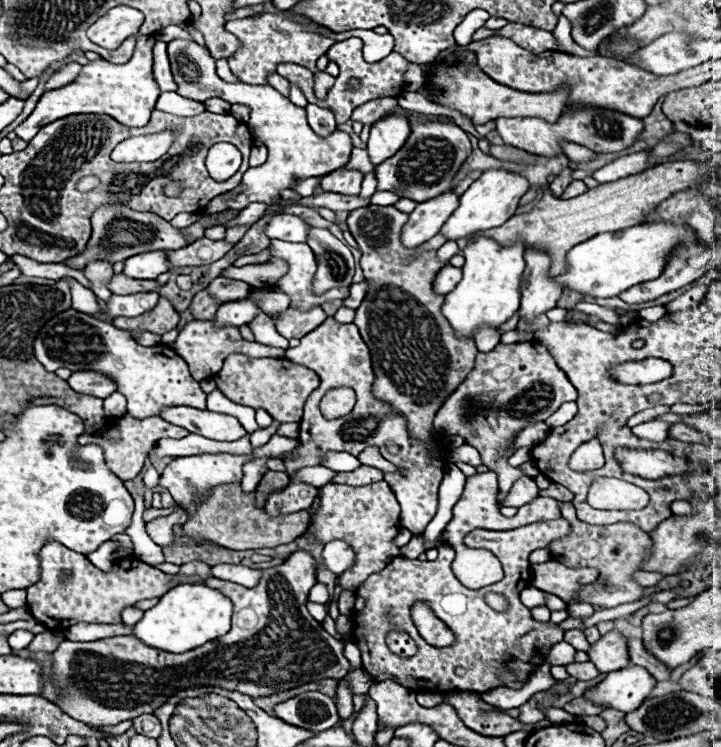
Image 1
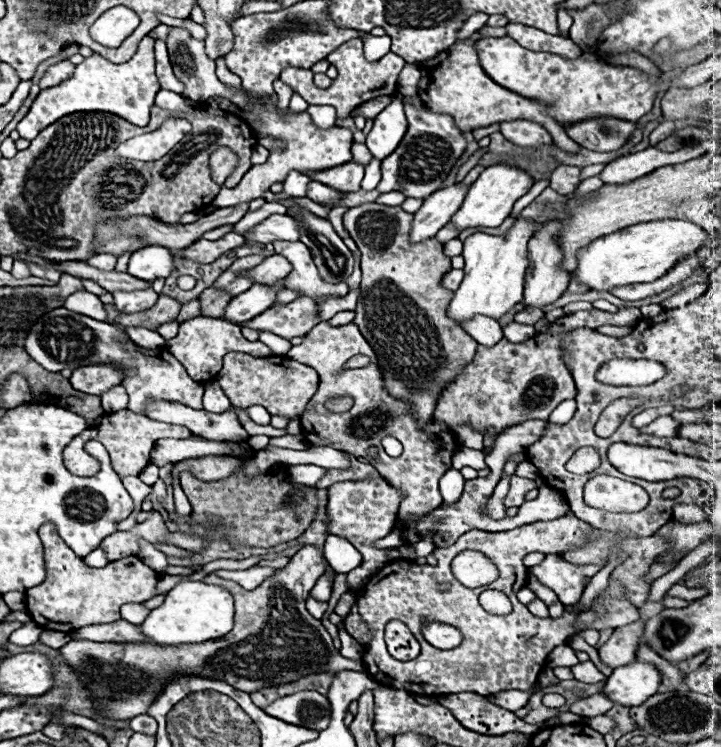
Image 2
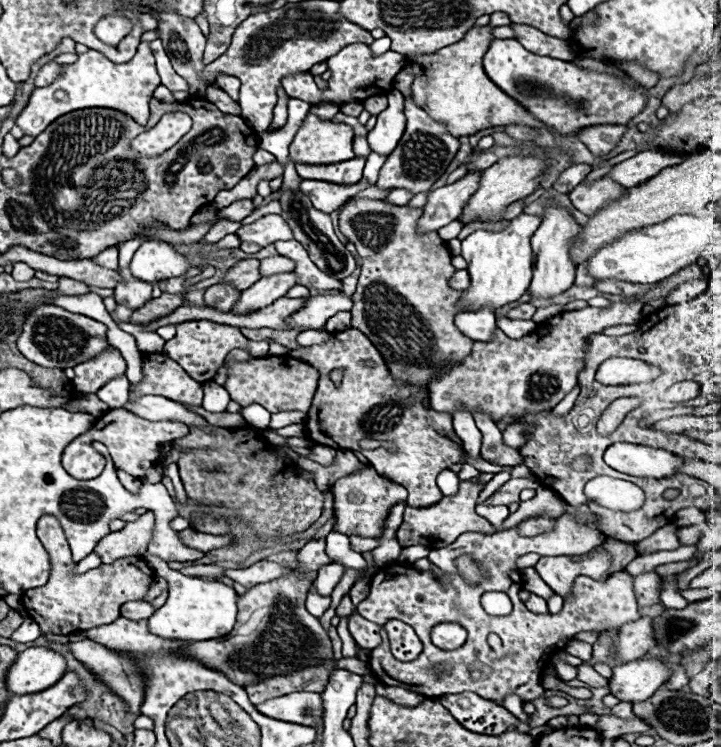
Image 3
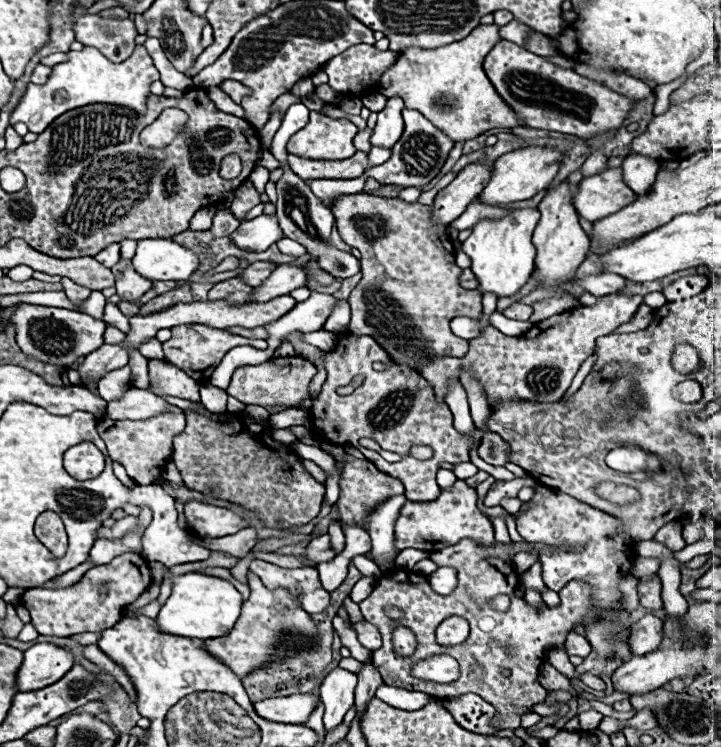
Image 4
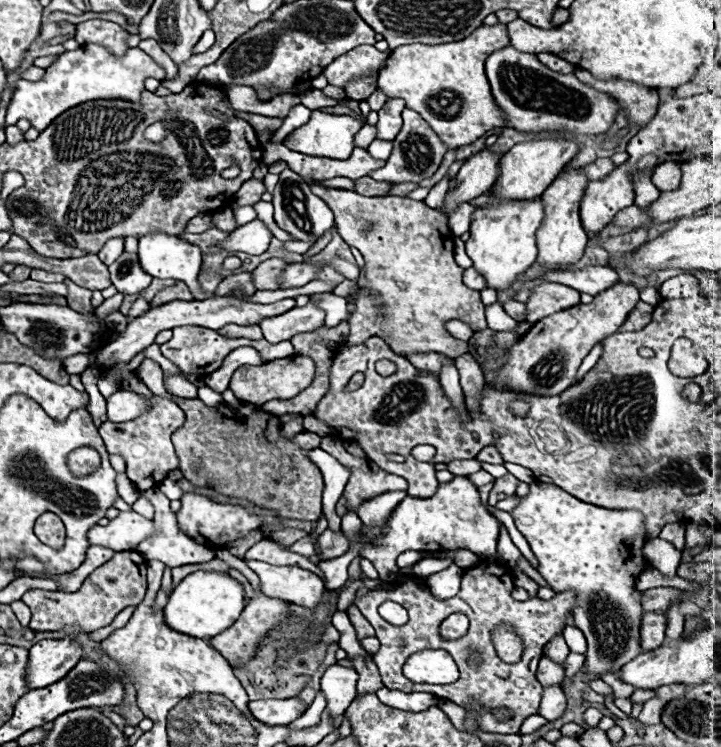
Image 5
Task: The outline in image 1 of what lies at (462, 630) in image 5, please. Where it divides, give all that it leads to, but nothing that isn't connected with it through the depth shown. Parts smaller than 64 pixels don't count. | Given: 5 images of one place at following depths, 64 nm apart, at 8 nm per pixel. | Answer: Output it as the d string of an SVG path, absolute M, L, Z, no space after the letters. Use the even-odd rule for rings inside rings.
M418 600L412 606L412 620L414 620L420 636L428 644L432 644L432 646L450 646L454 642L454 634L450 632L450 628L434 616L432 608L424 600Z

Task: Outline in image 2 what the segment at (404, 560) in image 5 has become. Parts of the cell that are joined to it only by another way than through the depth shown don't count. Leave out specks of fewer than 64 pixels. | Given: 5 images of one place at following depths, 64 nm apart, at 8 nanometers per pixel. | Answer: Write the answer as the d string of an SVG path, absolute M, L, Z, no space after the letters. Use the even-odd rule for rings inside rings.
M434 532L426 534L426 536L424 536L420 542L416 542L416 558L420 558L420 556L428 556L428 554L434 550L432 536L434 536Z

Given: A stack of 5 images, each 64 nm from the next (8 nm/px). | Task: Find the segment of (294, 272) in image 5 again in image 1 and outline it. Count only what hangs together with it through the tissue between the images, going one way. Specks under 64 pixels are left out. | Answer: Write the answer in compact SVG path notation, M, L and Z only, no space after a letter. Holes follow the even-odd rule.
M252 294L240 302L228 302L228 304L222 304L216 312L216 326L242 326L242 324L248 324L258 312L260 312L260 306L252 300Z

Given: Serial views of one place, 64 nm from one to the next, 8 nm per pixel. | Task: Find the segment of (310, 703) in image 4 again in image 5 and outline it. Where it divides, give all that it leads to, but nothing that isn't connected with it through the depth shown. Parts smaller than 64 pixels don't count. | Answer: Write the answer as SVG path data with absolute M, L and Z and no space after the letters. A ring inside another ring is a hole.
M294 696L294 698L284 698L284 700L256 700L248 702L250 712L260 720L270 726L286 726L300 718L306 712L306 704Z

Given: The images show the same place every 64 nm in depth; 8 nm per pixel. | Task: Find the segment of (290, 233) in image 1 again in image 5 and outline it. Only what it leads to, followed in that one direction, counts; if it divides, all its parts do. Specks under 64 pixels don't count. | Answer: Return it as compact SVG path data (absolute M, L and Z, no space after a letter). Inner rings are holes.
M252 220L240 228L236 228L222 244L222 250L238 250L246 254L262 254L268 250L270 240L274 238L272 230L262 220Z

